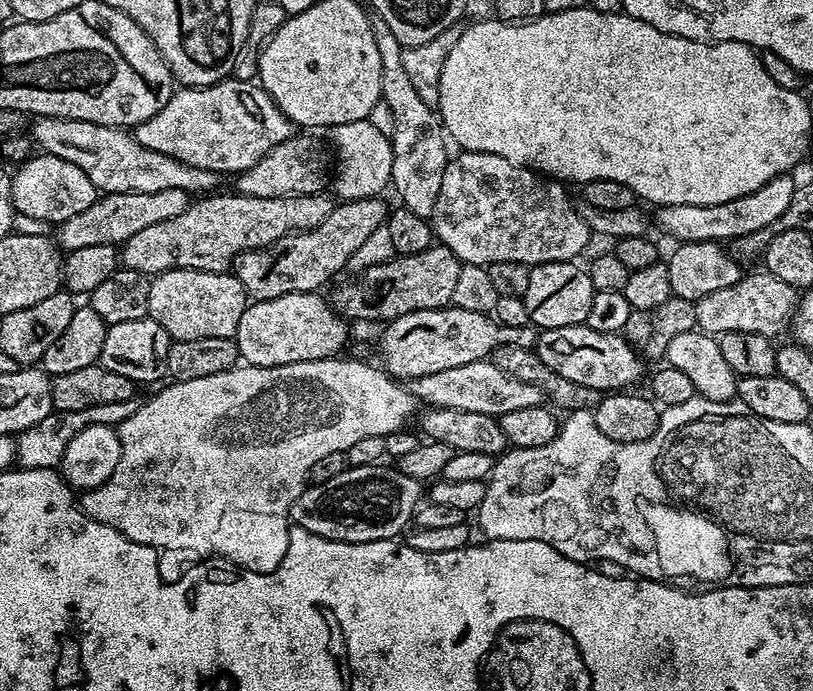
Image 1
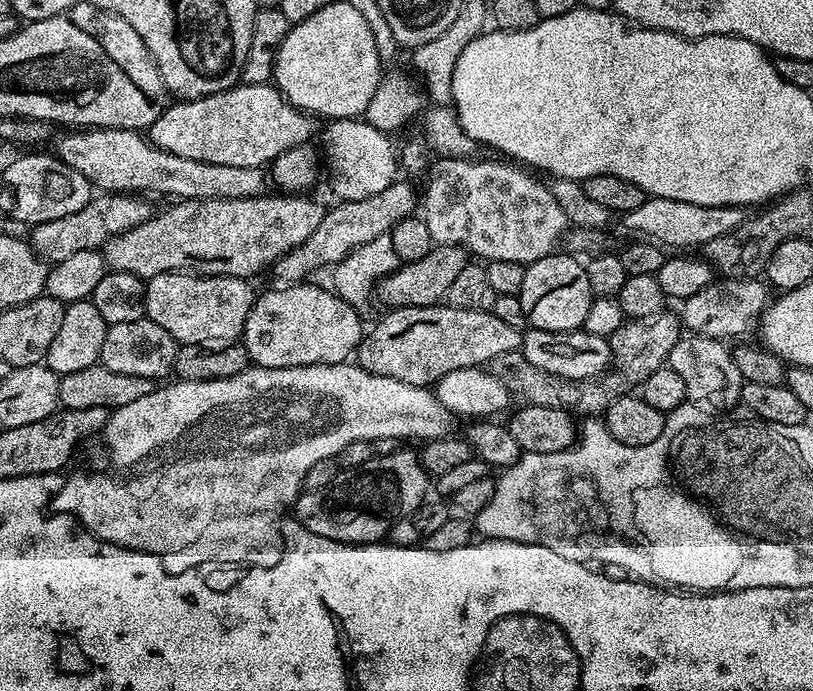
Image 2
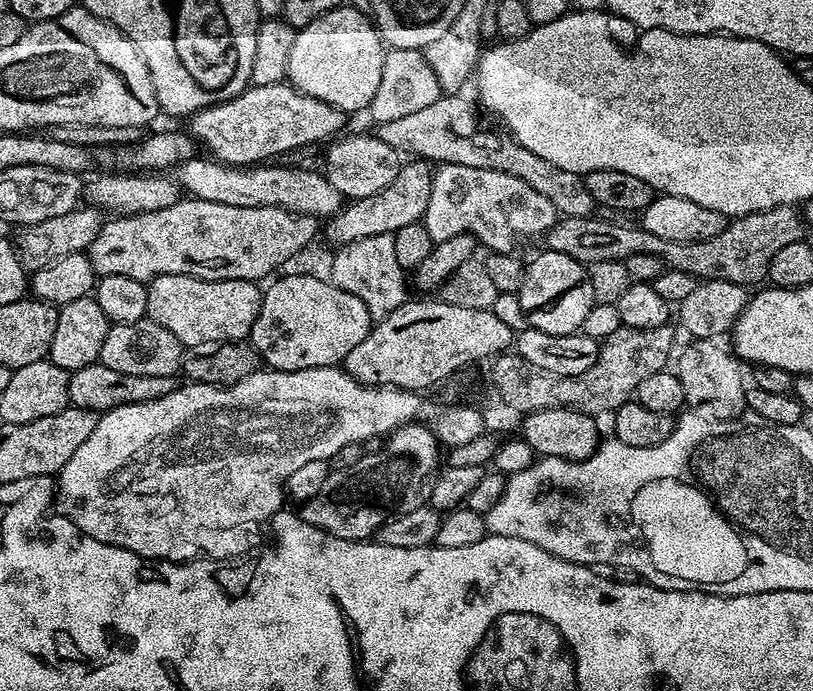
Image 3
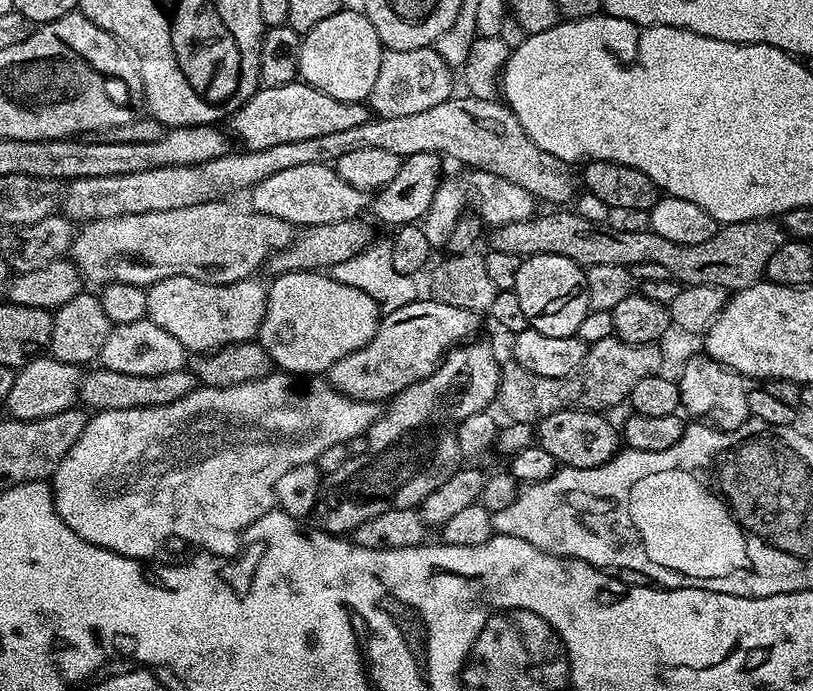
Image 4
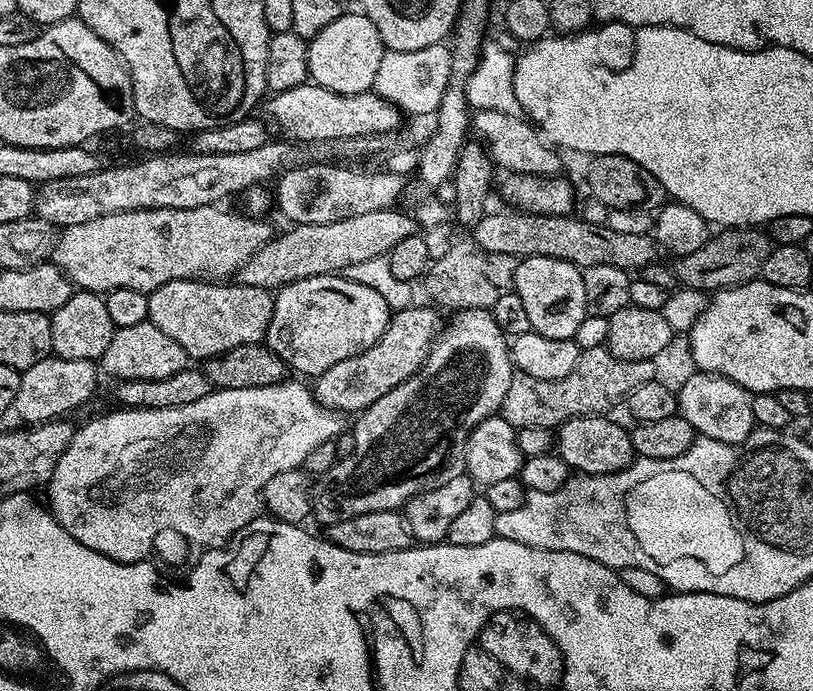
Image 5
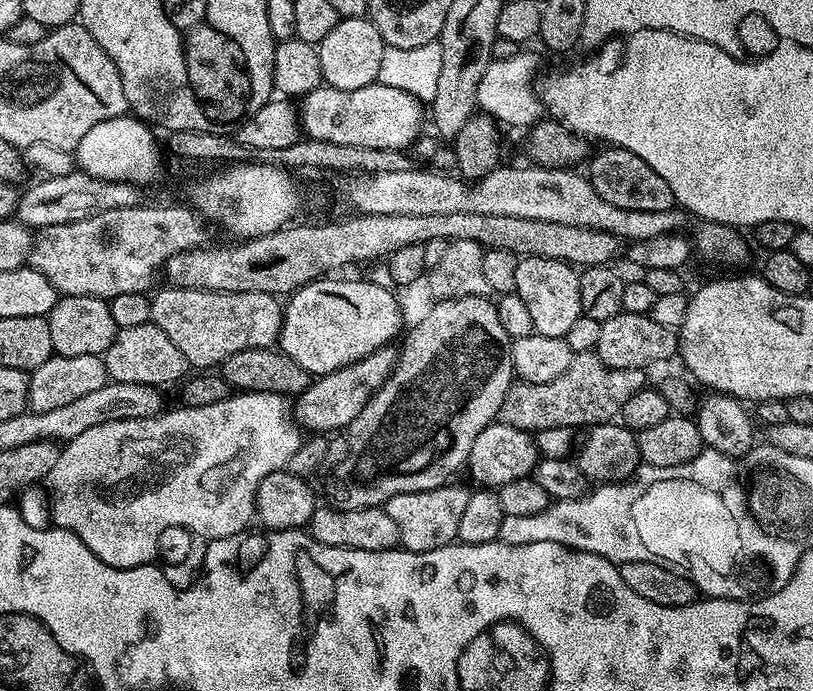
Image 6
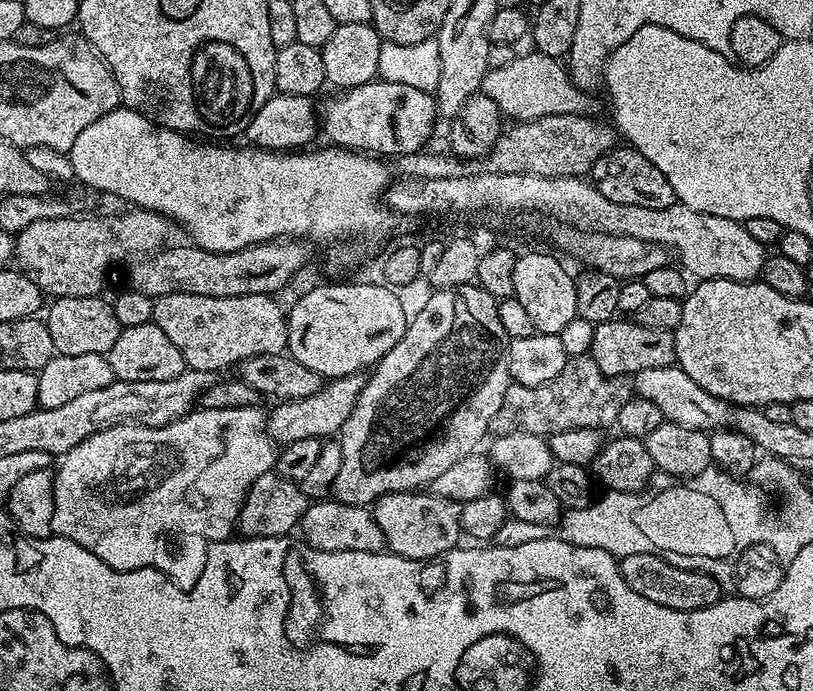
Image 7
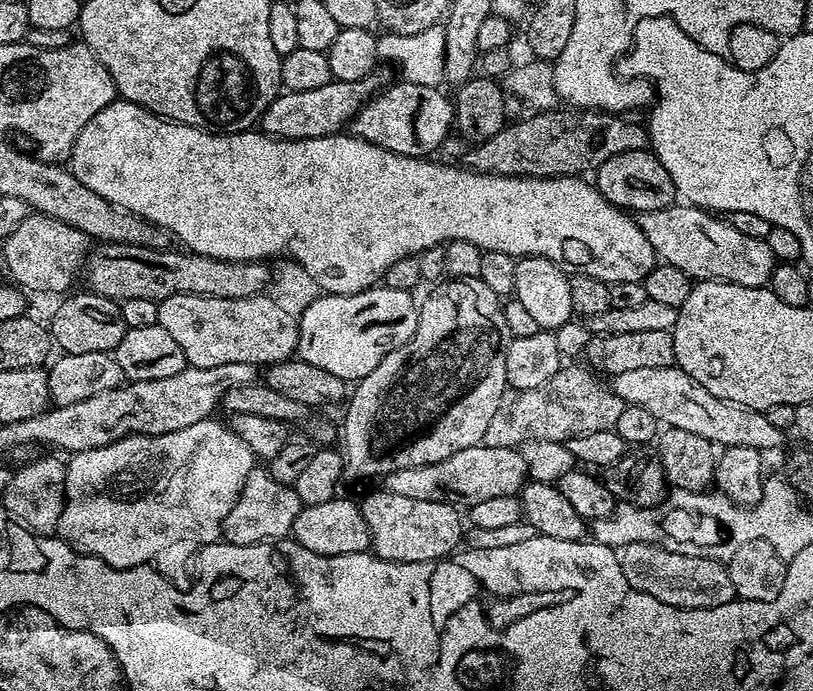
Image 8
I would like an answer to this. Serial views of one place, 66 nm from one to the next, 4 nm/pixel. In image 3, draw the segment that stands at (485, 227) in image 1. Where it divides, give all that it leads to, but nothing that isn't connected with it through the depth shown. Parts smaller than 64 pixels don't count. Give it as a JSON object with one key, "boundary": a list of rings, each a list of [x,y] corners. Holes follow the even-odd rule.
{"boundary":[[[457,164],[439,165],[432,173],[430,202],[422,221],[433,244],[446,242],[454,234],[472,232],[480,220],[480,204],[476,200],[492,200],[492,245],[493,252],[516,252],[523,240],[543,237],[558,219],[556,207],[534,190],[530,182],[514,178],[514,174],[502,174],[498,170],[482,170],[474,166]]]}

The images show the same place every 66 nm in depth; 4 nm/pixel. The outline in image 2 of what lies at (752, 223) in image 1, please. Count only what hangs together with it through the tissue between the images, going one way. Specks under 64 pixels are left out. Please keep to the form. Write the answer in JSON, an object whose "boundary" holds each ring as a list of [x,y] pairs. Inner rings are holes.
{"boundary":[[[645,198],[638,210],[623,213],[622,220],[630,231],[647,238],[668,250],[700,250],[706,242],[738,230],[746,219],[743,207],[734,206],[694,206],[694,202],[674,202],[674,198]]]}

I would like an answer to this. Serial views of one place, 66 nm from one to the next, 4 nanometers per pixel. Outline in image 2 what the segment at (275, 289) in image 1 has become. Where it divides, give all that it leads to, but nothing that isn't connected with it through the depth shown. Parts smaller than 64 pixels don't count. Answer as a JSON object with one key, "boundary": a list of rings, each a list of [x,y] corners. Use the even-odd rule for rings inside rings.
{"boundary":[[[397,178],[380,194],[373,194],[370,198],[358,201],[341,200],[333,204],[333,208],[329,207],[325,211],[318,230],[314,230],[314,234],[310,234],[310,238],[306,238],[302,246],[290,250],[272,265],[271,275],[276,275],[281,285],[305,283],[309,278],[315,277],[312,275],[319,268],[331,269],[352,251],[357,250],[358,246],[373,241],[378,235],[391,233],[392,228],[398,226],[398,222],[417,211],[418,192],[415,192],[403,178]]]}

